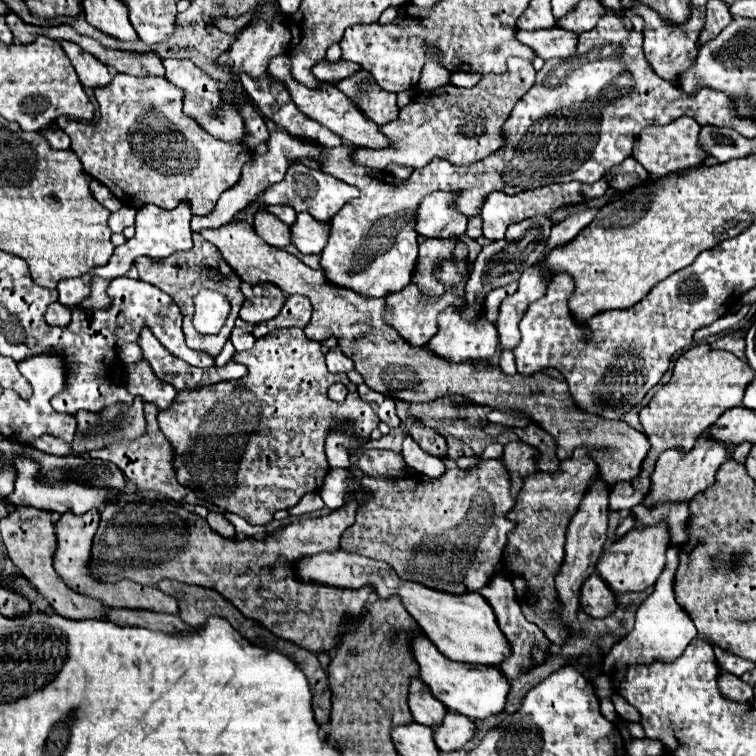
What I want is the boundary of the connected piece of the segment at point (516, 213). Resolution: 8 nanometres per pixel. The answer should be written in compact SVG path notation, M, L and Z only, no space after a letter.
M599 180L595 184L551 184L551 186L543 186L531 192L521 192L515 196L507 196L503 192L491 192L491 196L487 196L483 210L481 210L481 218L483 218L483 238L487 240L501 240L505 238L505 230L509 224L513 222L521 222L527 218L535 218L535 216L551 216L557 208L561 206L569 206L569 204L577 204L577 202L587 202L593 198L601 198L607 192L607 180Z

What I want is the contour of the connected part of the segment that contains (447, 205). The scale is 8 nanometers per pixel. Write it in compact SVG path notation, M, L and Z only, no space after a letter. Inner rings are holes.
M433 192L423 198L415 214L415 232L425 238L461 238L465 234L467 218L451 208L455 196Z

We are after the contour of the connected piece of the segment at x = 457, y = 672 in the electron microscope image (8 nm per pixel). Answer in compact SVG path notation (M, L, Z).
M413 632L411 636L411 654L419 666L419 680L423 680L429 688L429 692L449 710L463 714L471 720L477 718L489 718L497 716L505 708L509 682L495 666L473 666L463 662L453 662L445 658L431 640L427 640L421 632Z

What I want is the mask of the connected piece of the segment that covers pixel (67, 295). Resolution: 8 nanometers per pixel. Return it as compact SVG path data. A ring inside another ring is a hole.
M87 276L83 278L65 278L59 282L59 302L65 306L75 306L83 296L87 296L89 286L87 286Z

